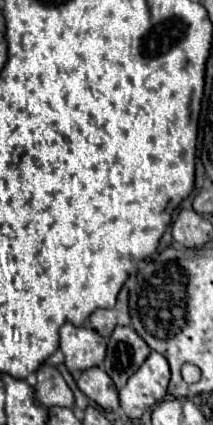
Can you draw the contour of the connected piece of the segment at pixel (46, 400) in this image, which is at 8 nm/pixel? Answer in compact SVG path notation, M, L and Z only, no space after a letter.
M41 365L37 369L37 385L35 385L35 399L43 407L75 407L75 397L73 391L67 387L63 375L51 367L51 365Z

